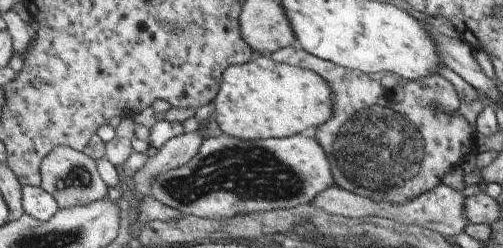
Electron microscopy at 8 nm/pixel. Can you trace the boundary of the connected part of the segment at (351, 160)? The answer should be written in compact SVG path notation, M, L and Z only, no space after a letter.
M290 45L289 47L280 49L271 55L272 58L281 63L291 64L297 67L305 69L313 69L313 73L320 74L321 77L329 83L331 87L331 92L333 94L332 98L332 115L329 117L325 123L318 125L311 132L315 141L320 145L325 157L329 158L329 169L331 177L334 179L334 185L349 191L349 193L354 193L361 197L370 199L371 201L386 201L393 204L403 204L407 201L412 202L412 199L419 197L421 193L425 193L434 187L439 187L441 185L442 177L451 169L456 166L461 165L466 161L466 157L471 155L471 143L473 143L473 137L477 134L476 130L469 126L469 123L461 114L457 115L457 108L459 107L459 99L455 90L451 85L451 82L440 76L439 74L429 75L429 77L421 77L417 81L409 81L409 79L403 79L397 74L391 72L379 72L366 74L363 72L345 69L341 66L335 65L331 61L323 61L321 58L315 57L312 53L305 51L303 47Z

